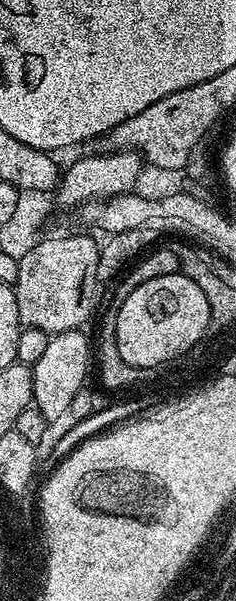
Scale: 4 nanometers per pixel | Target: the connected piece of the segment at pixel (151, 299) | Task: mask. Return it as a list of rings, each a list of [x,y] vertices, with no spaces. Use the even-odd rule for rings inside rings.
[[[180,271],[164,277],[152,278],[144,282],[144,286],[136,286],[136,290],[128,294],[122,301],[122,305],[118,307],[116,318],[116,342],[125,362],[134,367],[154,370],[155,361],[165,360],[167,356],[181,351],[187,344],[194,341],[206,324],[206,306],[212,301],[202,288],[204,287],[199,281]]]

